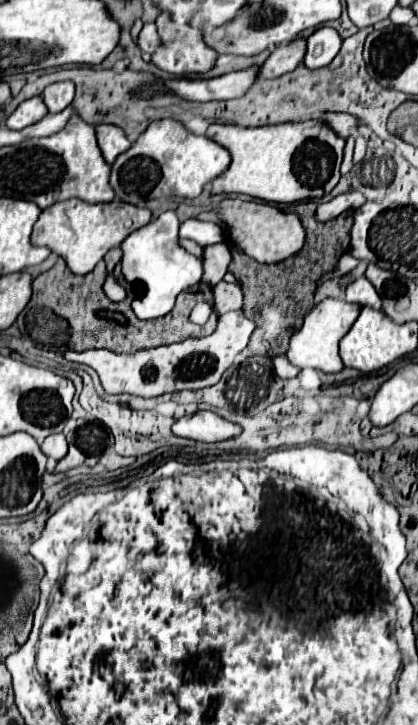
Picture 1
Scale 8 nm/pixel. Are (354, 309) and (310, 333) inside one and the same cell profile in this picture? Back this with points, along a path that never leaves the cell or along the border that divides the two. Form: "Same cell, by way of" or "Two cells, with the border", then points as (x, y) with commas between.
Same cell, by way of (333, 318)

